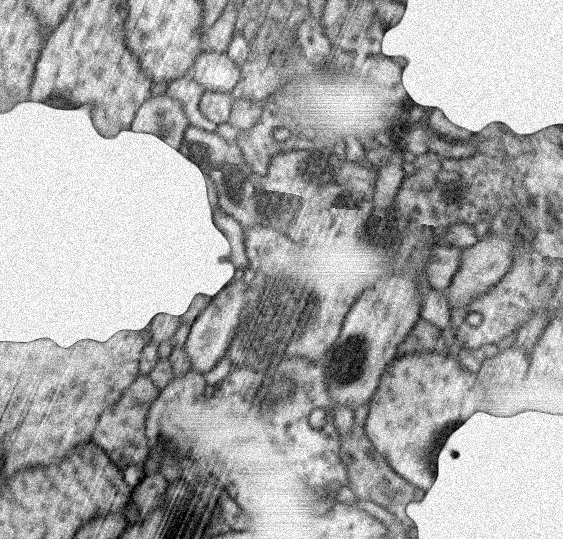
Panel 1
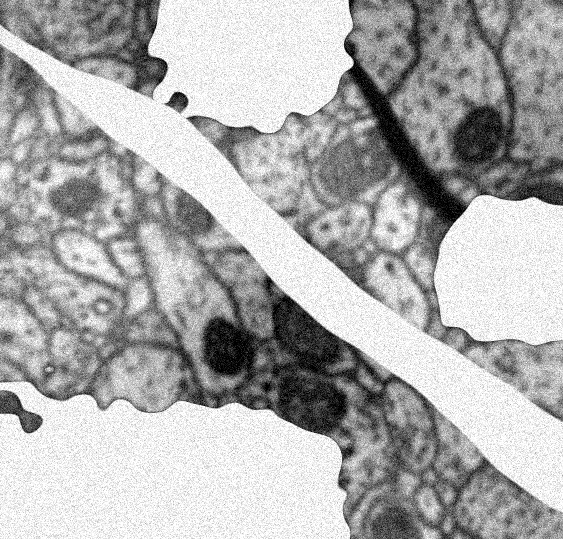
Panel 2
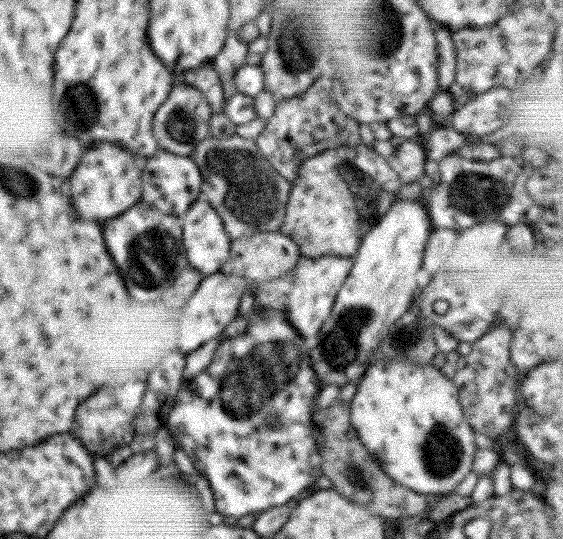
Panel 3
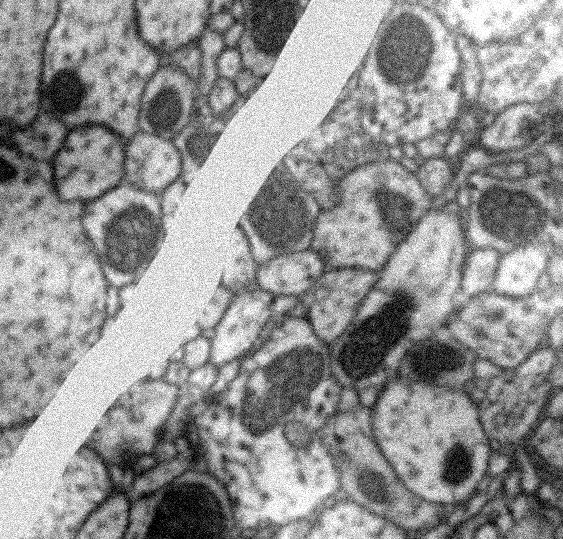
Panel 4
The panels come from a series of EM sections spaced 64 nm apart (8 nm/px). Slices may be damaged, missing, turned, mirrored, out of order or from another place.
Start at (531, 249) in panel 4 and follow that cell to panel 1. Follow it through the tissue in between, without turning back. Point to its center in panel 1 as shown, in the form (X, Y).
(480, 268)

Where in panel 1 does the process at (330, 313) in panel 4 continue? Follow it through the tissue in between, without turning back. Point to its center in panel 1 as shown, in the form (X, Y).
(300, 315)

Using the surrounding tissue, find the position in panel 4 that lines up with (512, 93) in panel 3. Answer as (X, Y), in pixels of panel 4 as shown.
(536, 110)

